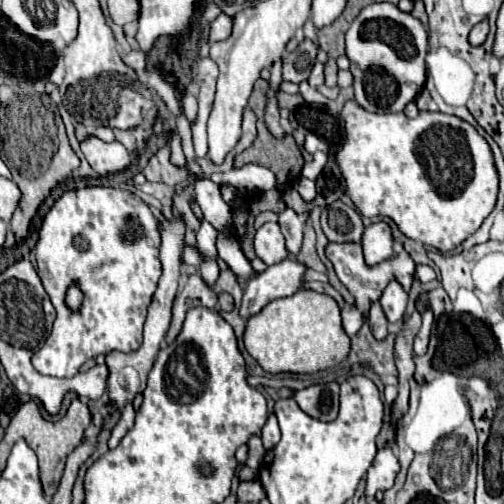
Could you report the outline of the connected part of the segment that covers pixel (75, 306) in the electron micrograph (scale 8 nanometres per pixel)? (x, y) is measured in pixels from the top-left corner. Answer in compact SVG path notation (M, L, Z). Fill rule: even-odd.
M73 282L73 286L69 286L67 294L65 294L65 306L69 306L69 310L79 310L83 304L83 294L81 288Z

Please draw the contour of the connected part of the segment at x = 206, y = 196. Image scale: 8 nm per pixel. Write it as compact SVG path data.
M199 178L195 182L197 204L203 212L203 220L209 222L215 230L229 230L231 228L231 206L221 198L219 184Z

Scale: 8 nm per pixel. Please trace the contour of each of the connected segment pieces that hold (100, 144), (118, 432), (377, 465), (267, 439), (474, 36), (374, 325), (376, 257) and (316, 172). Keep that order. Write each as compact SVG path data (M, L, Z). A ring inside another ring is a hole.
M89 136L85 142L81 142L81 150L83 150L89 166L99 176L117 174L117 172L129 168L133 162L133 158L129 156L129 152L123 144L119 144L119 142L107 144L95 136Z
M127 404L125 408L123 408L123 412L121 412L121 418L119 418L119 424L115 426L115 430L111 432L111 438L109 438L109 442L107 442L107 446L109 448L115 448L119 442L121 442L121 438L133 428L133 420L135 420L135 410L133 410L133 404Z
M385 446L377 450L373 464L367 472L367 498L373 500L379 490L387 490L393 486L397 474L399 474L399 460L393 452L393 446Z
M271 414L271 418L267 420L267 424L263 426L261 438L263 438L263 448L265 448L265 450L273 448L273 446L279 442L279 438L281 438L281 434L279 434L279 424L277 424L277 420L275 420L273 414Z
M485 18L485 20L481 20L481 22L471 30L471 34L469 34L469 42L471 42L473 46L479 46L479 44L485 42L487 34L489 34L489 20Z
M373 302L371 310L369 310L369 324L371 324L371 332L377 340L383 340L387 336L387 318L381 310L381 304L379 302Z
M385 222L371 224L363 232L361 246L363 246L365 262L369 266L375 266L379 262L385 262L385 260L393 258L393 236L391 236L391 228Z
M317 152L317 154L313 154L313 160L311 162L305 162L301 174L305 178L309 178L309 180L317 180L323 174L325 166L327 166L327 156L321 154L321 152Z

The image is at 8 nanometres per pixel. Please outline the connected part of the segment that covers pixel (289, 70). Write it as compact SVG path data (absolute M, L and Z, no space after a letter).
M303 40L295 52L283 58L283 70L281 70L283 80L293 84L301 84L303 80L307 80L315 64L315 56L317 56L317 46L311 40Z

